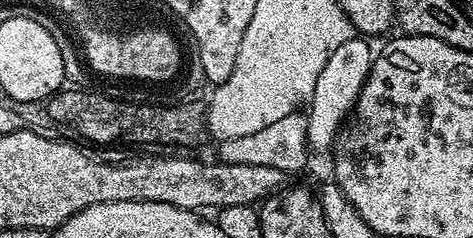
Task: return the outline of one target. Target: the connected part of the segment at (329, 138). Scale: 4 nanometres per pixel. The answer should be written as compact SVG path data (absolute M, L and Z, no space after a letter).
M361 36L349 38L346 43L335 48L319 74L315 92L307 108L307 143L314 151L315 149L328 151L336 141L338 131L352 113L375 57L368 42L370 42L368 39Z

